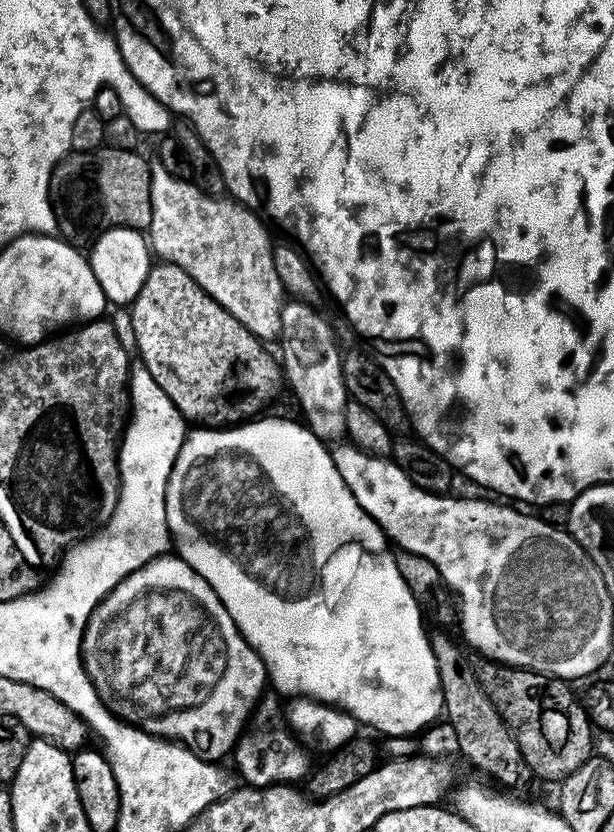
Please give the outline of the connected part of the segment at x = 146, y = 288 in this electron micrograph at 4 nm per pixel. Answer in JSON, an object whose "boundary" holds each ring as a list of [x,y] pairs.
{"boundary":[[[156,274],[149,275],[136,300],[130,305],[132,336],[140,351],[140,360],[152,380],[168,395],[168,400],[188,420],[197,420],[204,426],[236,426],[247,417],[258,397],[252,368],[244,357],[244,340],[232,328],[203,316],[184,297],[180,288]]]}

